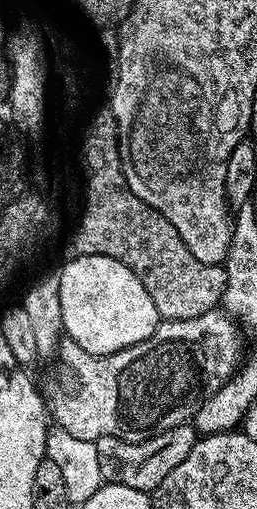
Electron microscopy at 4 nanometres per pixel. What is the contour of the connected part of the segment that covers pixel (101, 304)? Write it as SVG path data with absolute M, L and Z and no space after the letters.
M76 255L67 265L62 265L60 278L61 312L63 330L66 339L77 342L81 350L85 350L94 356L112 356L126 348L137 346L145 342L158 330L161 317L153 298L149 298L149 290L141 286L141 278L129 270L117 258L105 258L104 256Z

